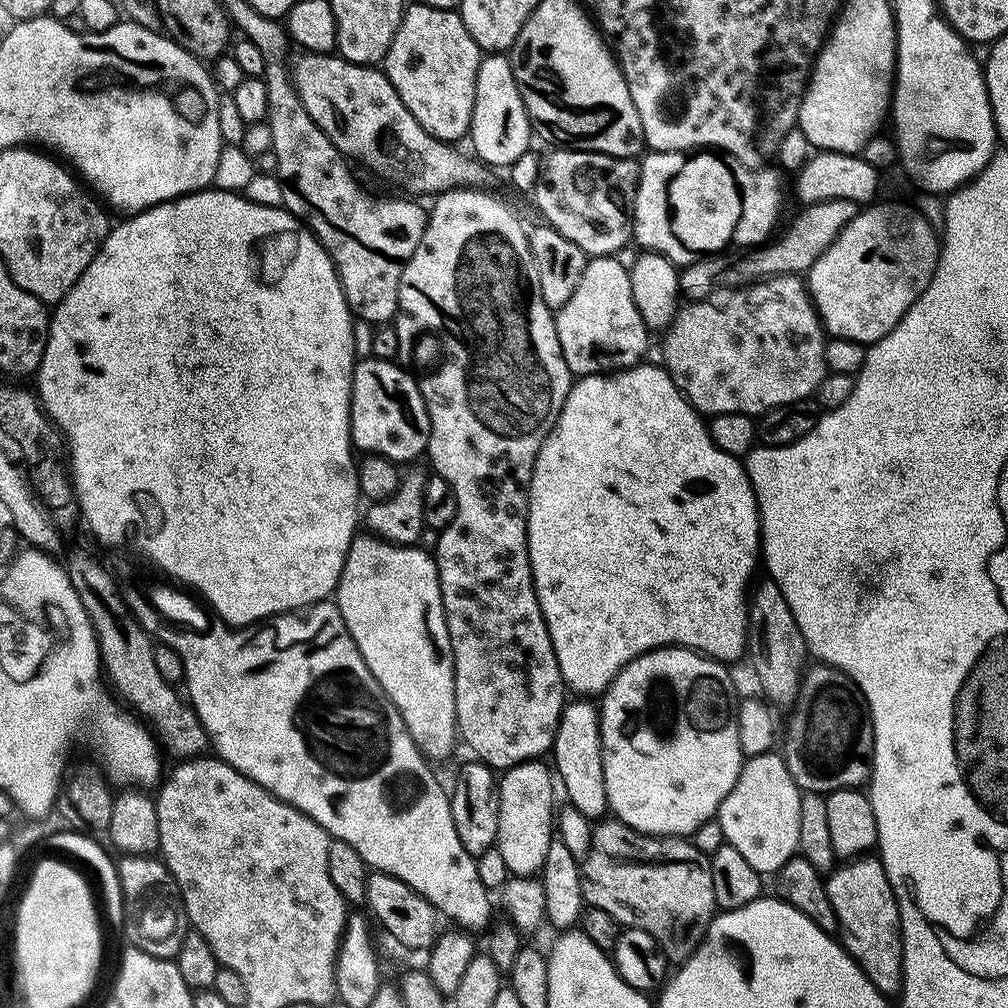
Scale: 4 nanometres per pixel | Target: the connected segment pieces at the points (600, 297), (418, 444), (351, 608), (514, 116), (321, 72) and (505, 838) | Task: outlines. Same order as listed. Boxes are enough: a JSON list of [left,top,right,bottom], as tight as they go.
[[555,255,650,377],[352,356,430,466],[334,535,458,761],[470,54,534,169],[290,52,489,194],[495,760,554,876]]

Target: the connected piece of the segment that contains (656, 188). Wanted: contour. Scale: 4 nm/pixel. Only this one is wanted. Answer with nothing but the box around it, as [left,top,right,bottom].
[632,151,686,266]

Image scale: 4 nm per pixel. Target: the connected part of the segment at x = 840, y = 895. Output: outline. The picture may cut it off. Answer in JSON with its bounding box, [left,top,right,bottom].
[824,854,904,993]

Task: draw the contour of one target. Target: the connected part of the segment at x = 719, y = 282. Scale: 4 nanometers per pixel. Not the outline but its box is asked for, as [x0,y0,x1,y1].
[680,200,858,302]

